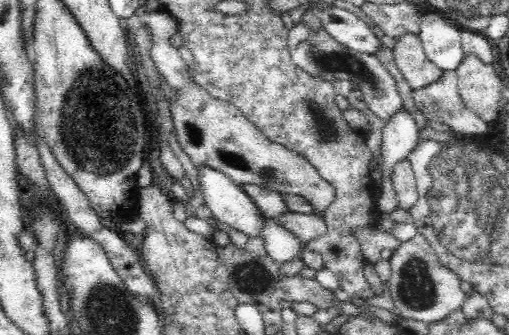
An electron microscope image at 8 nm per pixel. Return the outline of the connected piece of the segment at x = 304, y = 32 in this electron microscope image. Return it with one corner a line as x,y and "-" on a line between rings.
303,18
300,22
293,24
294,27
288,31
287,45
291,59
297,67
313,77
331,83
335,80
357,82
369,111
384,122
403,107
403,102
397,93
395,80
375,55
355,51
335,41
323,27
317,30
309,28

